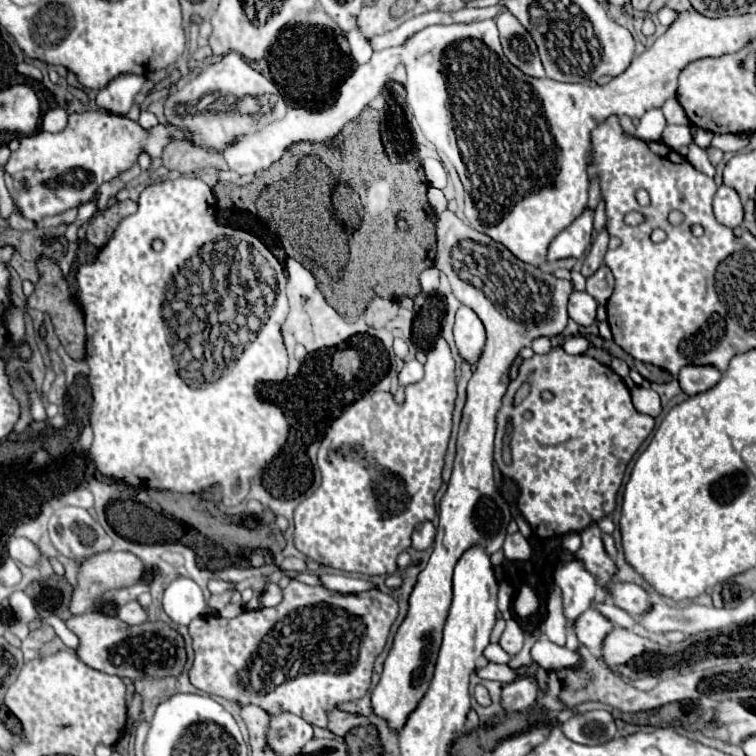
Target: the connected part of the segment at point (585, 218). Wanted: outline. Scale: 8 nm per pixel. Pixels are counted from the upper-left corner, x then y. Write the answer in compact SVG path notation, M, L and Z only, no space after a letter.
M585 209L575 223L565 227L549 245L547 259L557 261L565 257L581 257L587 247L591 245L591 235L593 235L593 211Z

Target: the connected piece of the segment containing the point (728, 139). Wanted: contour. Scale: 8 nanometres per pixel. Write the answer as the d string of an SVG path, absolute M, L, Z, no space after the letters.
M713 135L711 145L719 147L721 151L741 151L749 145L751 137L739 137L739 135Z

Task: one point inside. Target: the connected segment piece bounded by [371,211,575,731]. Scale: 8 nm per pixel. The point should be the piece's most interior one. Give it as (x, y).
(518, 303)

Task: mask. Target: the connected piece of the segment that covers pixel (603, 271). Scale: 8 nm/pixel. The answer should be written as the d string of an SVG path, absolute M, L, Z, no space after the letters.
M601 265L589 279L587 279L587 293L597 299L597 303L605 303L613 293L613 273L607 265Z

